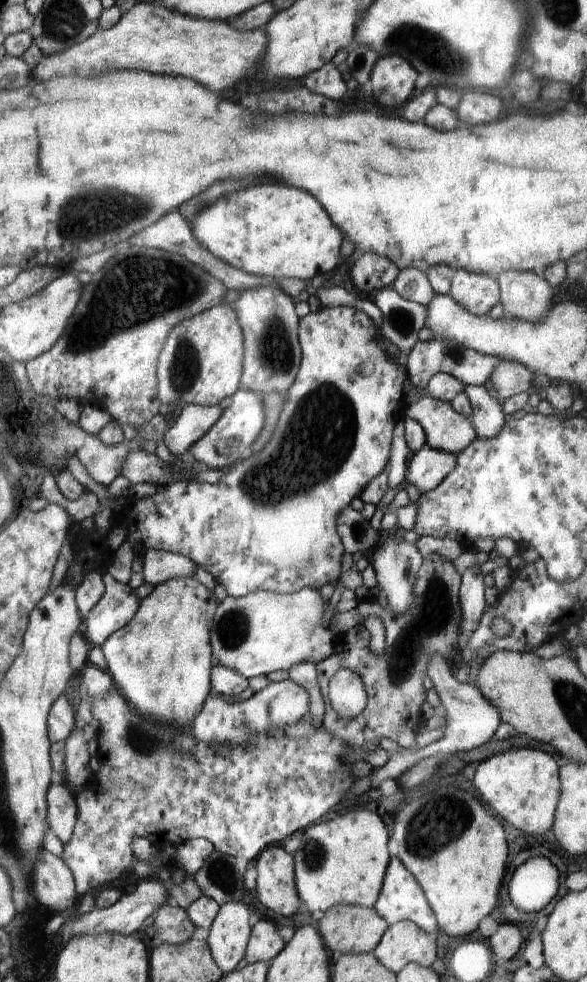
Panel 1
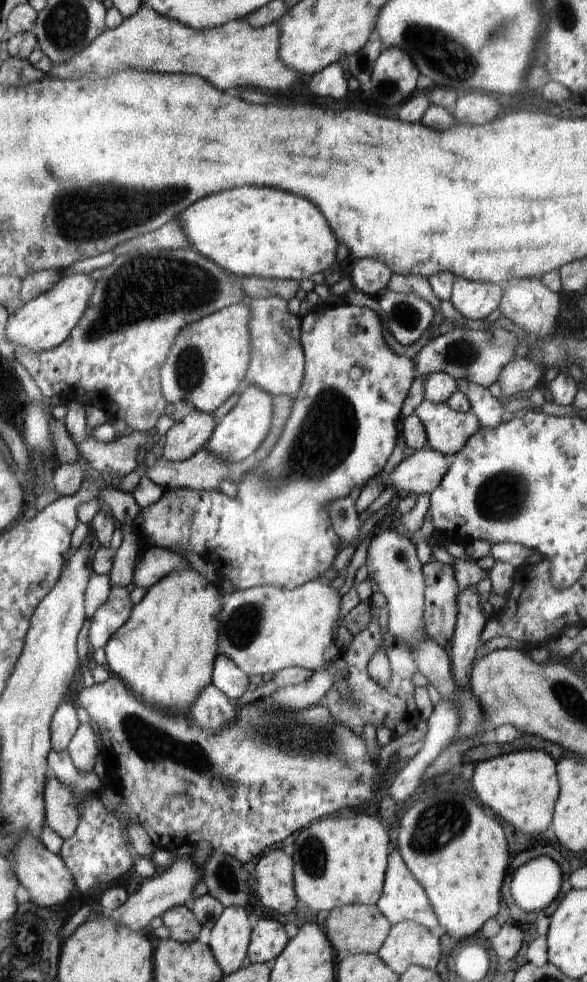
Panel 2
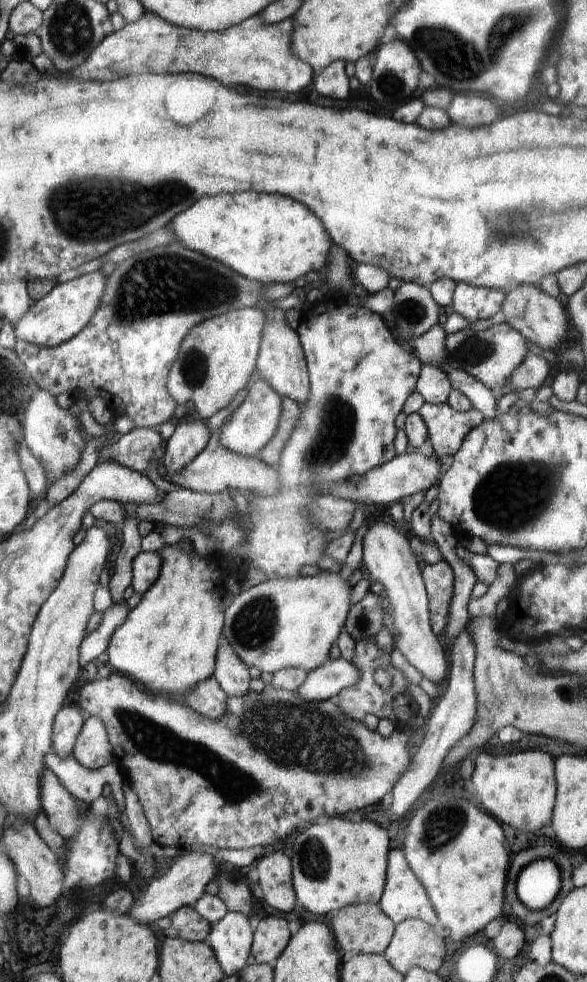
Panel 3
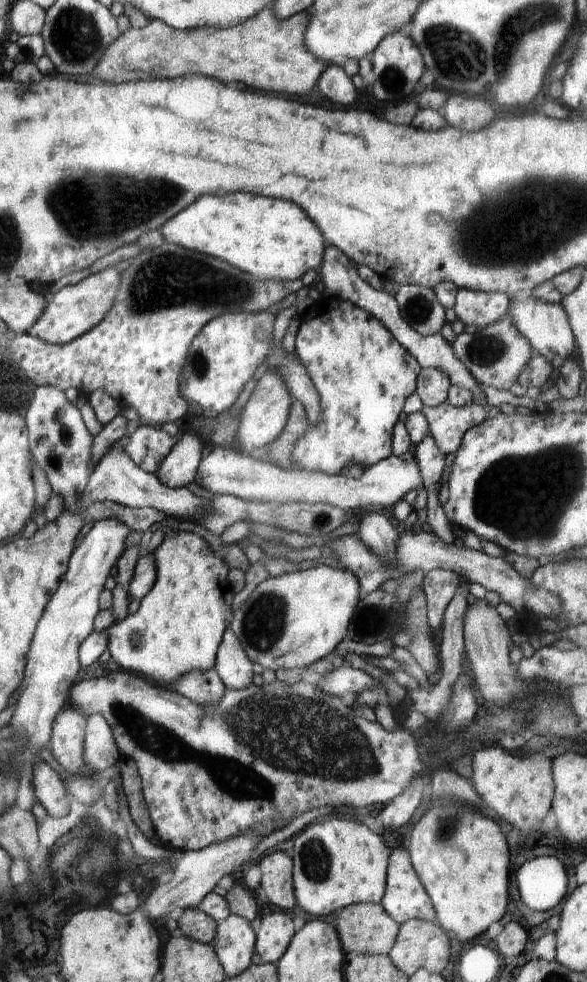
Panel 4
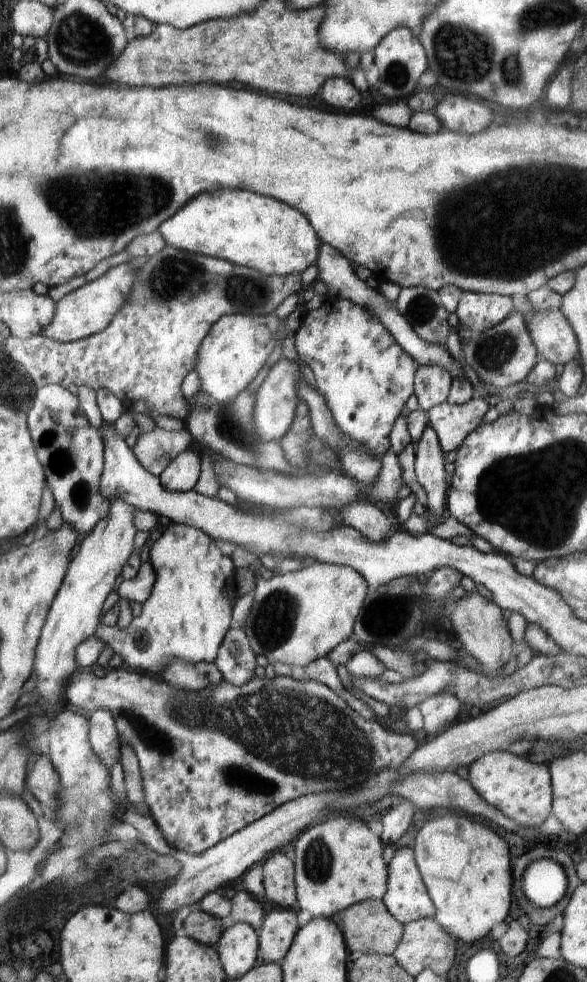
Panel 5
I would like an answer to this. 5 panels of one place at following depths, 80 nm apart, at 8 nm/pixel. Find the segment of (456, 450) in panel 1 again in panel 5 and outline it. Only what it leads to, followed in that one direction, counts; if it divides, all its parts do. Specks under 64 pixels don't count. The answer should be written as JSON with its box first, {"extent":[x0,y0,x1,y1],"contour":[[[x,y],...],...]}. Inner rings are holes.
{"extent":[426,397,489,452],"contour":[[[472,397],[461,405],[450,404],[447,400],[433,406],[426,412],[429,424],[436,431],[441,449],[452,452],[476,430],[488,412],[489,404],[482,397]]]}

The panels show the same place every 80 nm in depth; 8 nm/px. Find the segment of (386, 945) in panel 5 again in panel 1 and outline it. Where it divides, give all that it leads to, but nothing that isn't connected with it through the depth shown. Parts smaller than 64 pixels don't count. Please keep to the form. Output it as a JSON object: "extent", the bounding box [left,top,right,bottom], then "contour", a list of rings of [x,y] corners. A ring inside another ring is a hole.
{"extent":[319,904,389,954],"contour":[[[336,904],[323,914],[319,924],[319,934],[325,947],[332,952],[350,954],[369,953],[378,946],[389,924],[374,910],[374,907],[362,905]]]}

